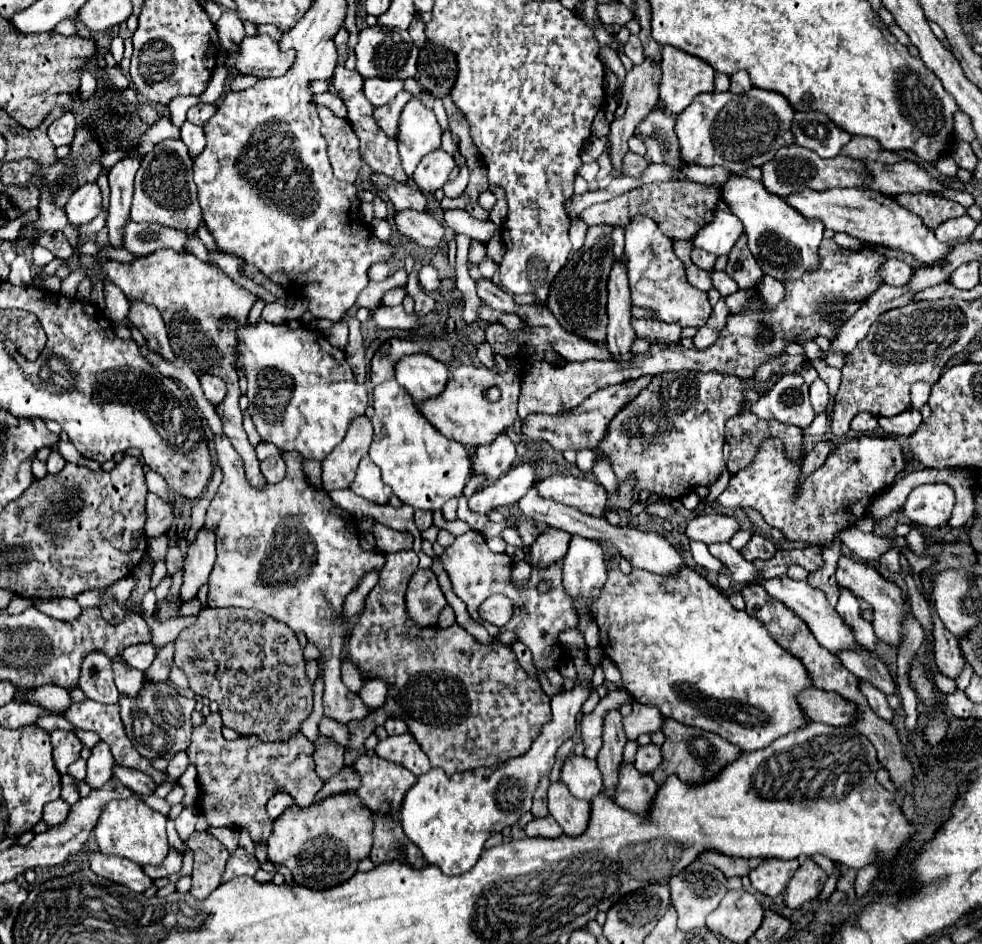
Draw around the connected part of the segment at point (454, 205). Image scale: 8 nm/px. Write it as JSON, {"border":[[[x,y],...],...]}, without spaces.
{"border":[[[464,193],[460,197],[457,198],[449,198],[449,197],[444,197],[442,201],[440,201],[440,207],[443,210],[448,210],[448,209],[465,209],[465,206],[469,204],[469,202],[474,202],[473,198],[471,198],[469,195]]]}

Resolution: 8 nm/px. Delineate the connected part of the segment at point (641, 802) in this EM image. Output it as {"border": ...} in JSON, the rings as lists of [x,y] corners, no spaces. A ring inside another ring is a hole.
{"border":[[[633,764],[619,766],[619,788],[615,802],[621,808],[631,810],[639,816],[647,816],[657,790],[659,786],[655,784],[655,780],[651,776],[639,774]]]}

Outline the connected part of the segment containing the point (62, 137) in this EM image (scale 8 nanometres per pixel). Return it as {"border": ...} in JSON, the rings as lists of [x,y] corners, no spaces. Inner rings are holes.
{"border":[[[67,112],[49,126],[47,136],[55,146],[69,146],[73,140],[73,134],[75,134],[75,126],[77,126],[75,116],[71,112]]]}

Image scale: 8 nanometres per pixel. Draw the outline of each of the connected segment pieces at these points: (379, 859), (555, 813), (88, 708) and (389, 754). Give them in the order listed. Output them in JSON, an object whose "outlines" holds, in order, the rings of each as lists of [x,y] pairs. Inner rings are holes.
{"outlines":[[[[375,814],[375,828],[373,828],[373,850],[371,850],[371,860],[375,866],[385,864],[385,862],[401,862],[409,864],[413,868],[423,868],[425,860],[419,848],[403,836],[401,824],[393,820],[391,816],[381,816]]],[[[563,782],[549,786],[549,812],[561,824],[567,836],[579,836],[587,830],[591,804],[585,800],[575,800]]],[[[85,700],[85,702],[73,702],[71,708],[63,714],[69,722],[73,722],[77,728],[81,730],[93,730],[101,736],[103,742],[109,744],[113,756],[115,756],[115,764],[119,766],[125,766],[125,768],[135,768],[135,770],[141,770],[145,774],[149,774],[157,784],[163,784],[163,778],[165,778],[165,772],[159,772],[151,766],[151,762],[143,756],[139,756],[139,752],[135,752],[135,746],[131,744],[131,740],[127,738],[125,734],[125,728],[123,728],[123,722],[121,722],[121,716],[119,716],[119,704],[99,704],[99,702],[93,702],[93,700]]],[[[409,732],[401,734],[401,736],[389,736],[389,738],[385,738],[383,742],[377,744],[375,752],[381,758],[389,760],[389,762],[405,766],[415,776],[421,776],[421,774],[425,774],[431,768],[425,752],[419,748],[417,740]]]]}

